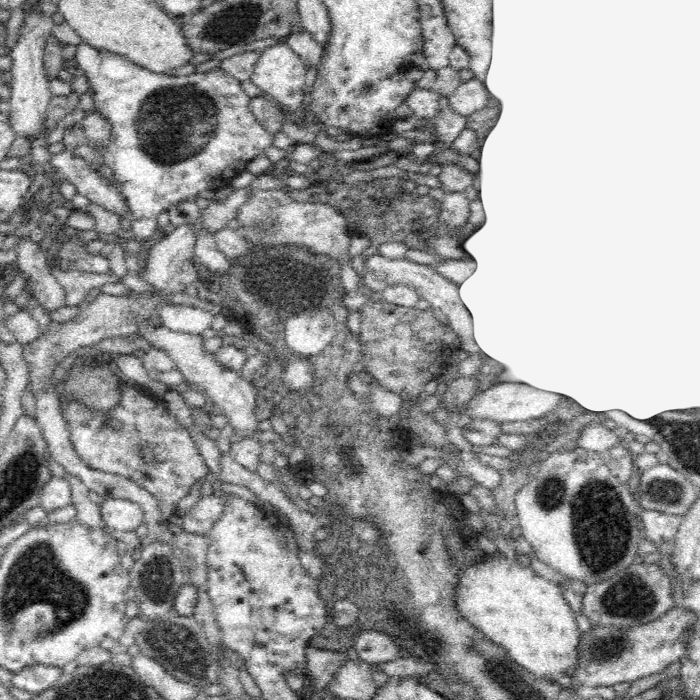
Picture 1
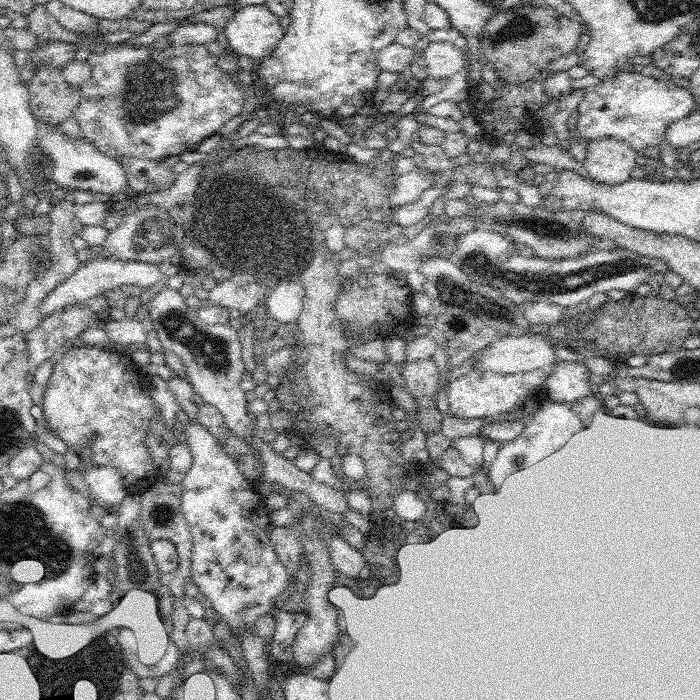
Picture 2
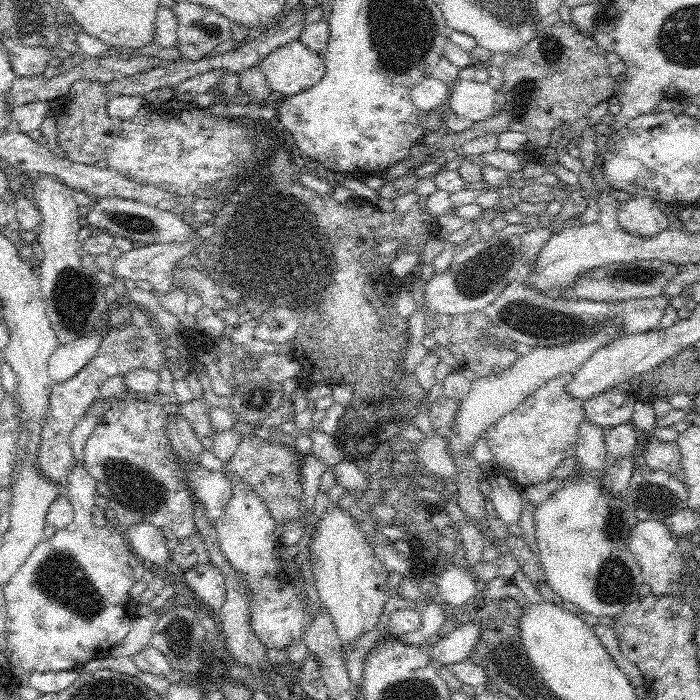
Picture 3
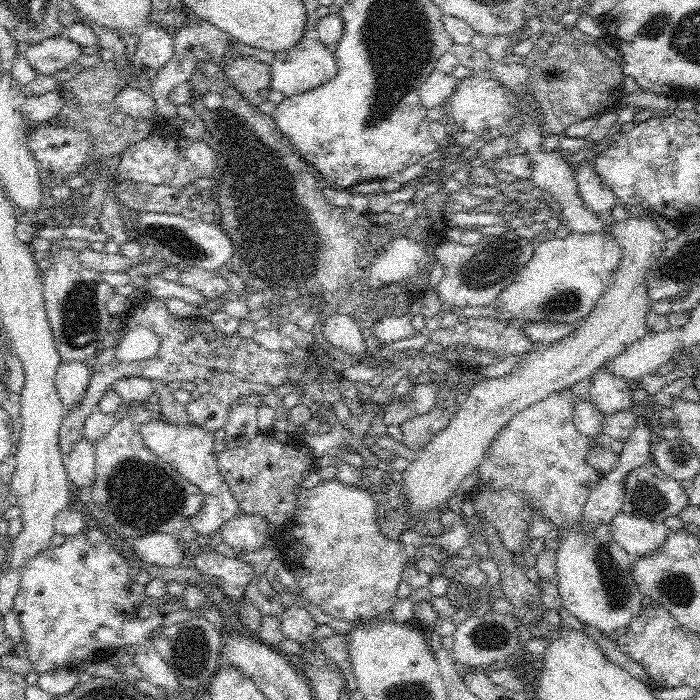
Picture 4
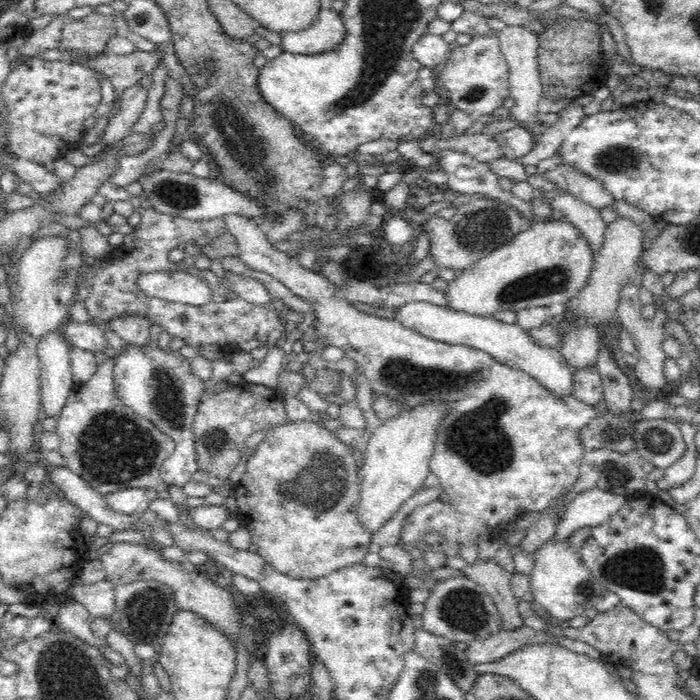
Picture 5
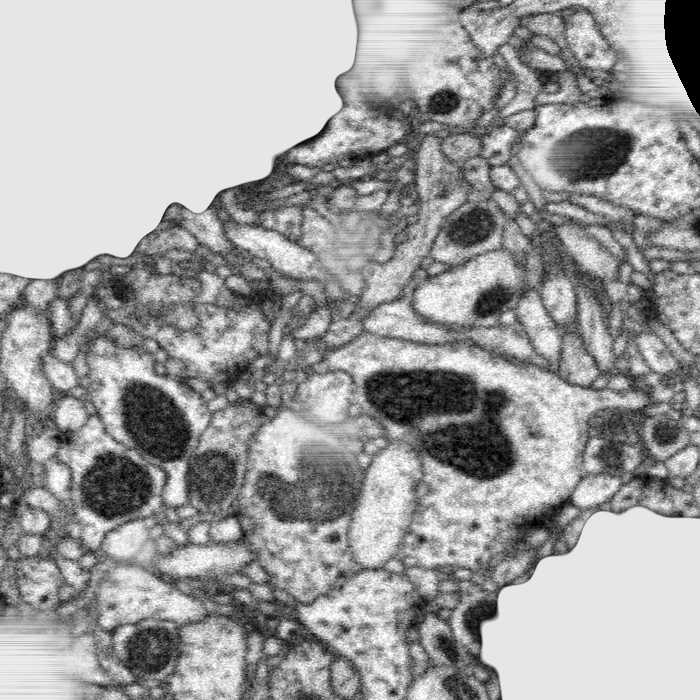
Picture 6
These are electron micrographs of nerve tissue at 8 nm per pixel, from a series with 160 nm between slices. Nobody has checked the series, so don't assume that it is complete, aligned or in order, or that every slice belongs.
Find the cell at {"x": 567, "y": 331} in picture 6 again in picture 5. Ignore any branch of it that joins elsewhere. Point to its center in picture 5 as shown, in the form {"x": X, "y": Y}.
{"x": 588, "y": 387}

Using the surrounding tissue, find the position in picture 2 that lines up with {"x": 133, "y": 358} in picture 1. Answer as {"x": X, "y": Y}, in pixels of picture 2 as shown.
{"x": 103, "y": 318}

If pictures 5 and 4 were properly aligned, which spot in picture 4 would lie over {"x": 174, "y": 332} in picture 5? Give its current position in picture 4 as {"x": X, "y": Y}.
{"x": 200, "y": 381}

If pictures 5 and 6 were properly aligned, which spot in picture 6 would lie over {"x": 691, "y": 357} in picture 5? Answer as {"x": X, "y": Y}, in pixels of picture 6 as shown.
{"x": 677, "y": 340}

